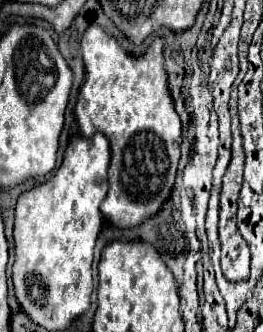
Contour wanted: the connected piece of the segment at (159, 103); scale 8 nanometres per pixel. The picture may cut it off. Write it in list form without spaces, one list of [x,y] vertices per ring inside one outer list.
[[[92,25],[84,31],[82,37],[82,59],[86,69],[84,85],[80,87],[78,101],[76,101],[76,119],[80,125],[82,135],[92,135],[102,131],[110,141],[112,149],[112,163],[110,163],[110,189],[106,199],[100,205],[102,215],[112,221],[116,227],[136,227],[148,217],[152,217],[162,203],[170,197],[176,167],[180,159],[180,119],[174,111],[174,101],[168,91],[168,71],[164,67],[164,41],[156,37],[154,43],[148,47],[144,55],[130,55],[126,53],[120,43],[106,33],[100,25]]]

